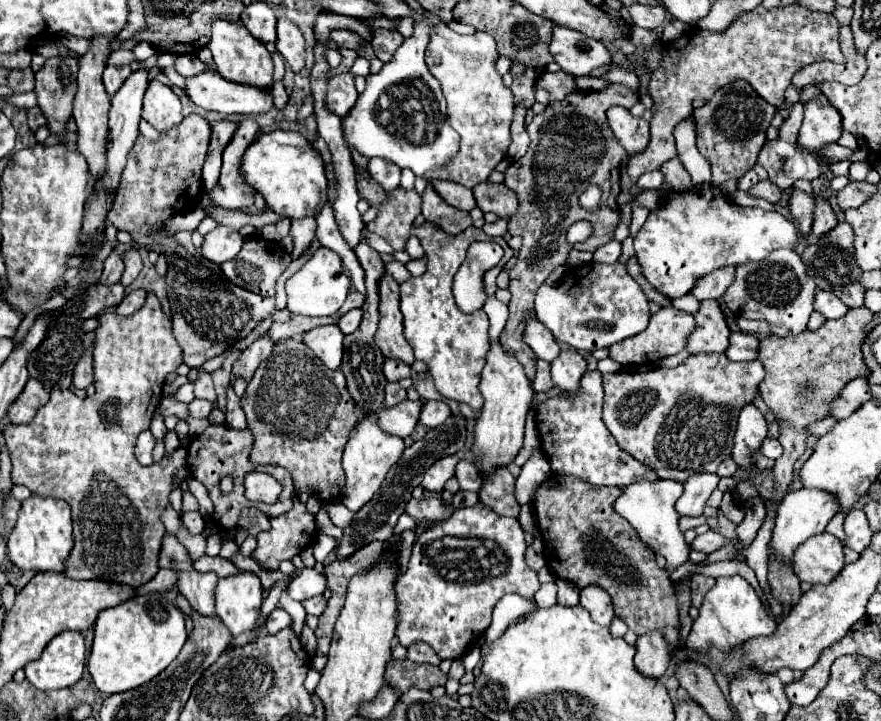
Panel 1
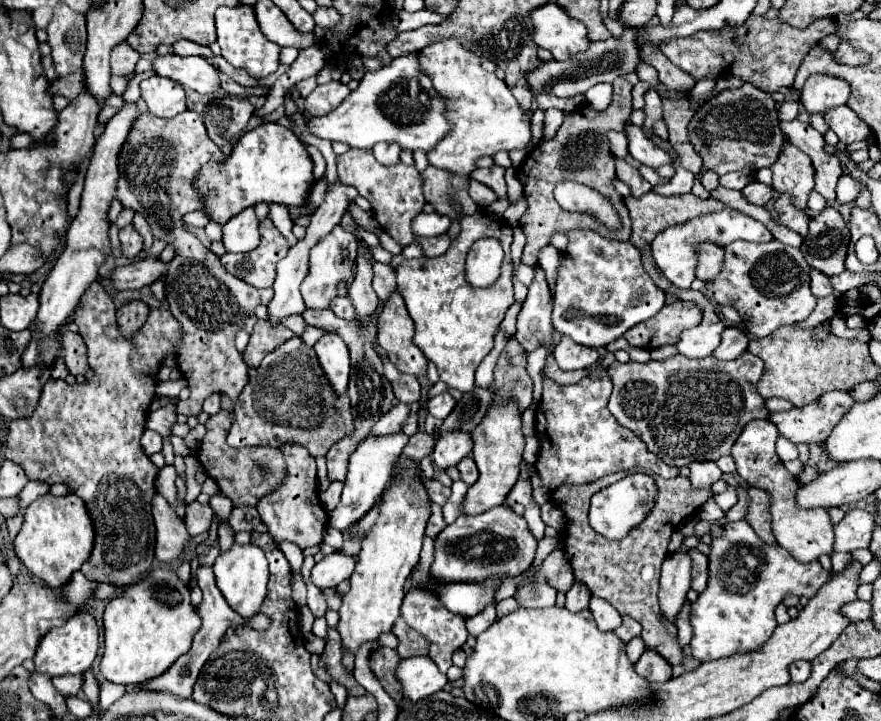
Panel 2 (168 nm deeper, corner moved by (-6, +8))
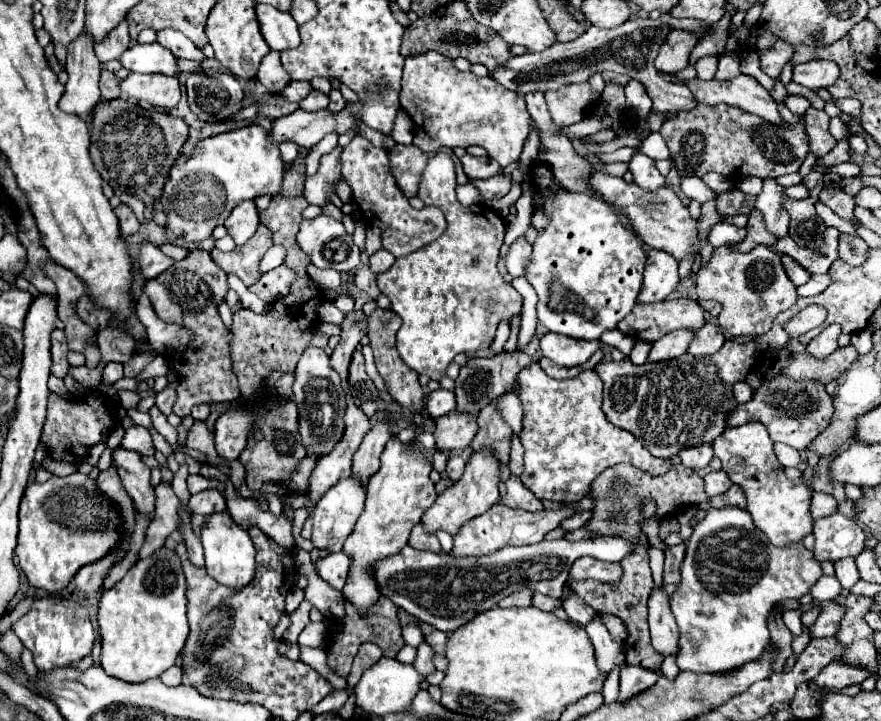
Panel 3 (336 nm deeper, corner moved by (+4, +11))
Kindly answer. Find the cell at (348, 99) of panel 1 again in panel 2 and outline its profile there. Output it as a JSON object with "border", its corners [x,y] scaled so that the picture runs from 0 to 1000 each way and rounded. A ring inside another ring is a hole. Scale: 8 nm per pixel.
{"border":[[[375,112],[370,118],[361,118],[350,135],[347,135],[347,154],[356,162],[363,160],[372,160],[375,154],[379,154],[395,132],[400,129],[400,123],[388,115],[388,112]]]}

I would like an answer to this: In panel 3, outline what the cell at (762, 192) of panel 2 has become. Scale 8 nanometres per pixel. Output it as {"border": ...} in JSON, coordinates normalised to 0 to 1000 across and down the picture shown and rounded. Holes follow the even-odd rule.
{"border":[[[840,264],[822,266],[813,275],[813,291],[817,300],[831,300],[838,294],[842,280],[844,280],[844,266],[840,266]]]}

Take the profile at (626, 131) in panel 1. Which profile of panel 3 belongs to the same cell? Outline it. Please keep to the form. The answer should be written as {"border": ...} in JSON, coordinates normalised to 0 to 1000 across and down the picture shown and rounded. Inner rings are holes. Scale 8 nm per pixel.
{"border":[[[720,214],[715,222],[715,239],[720,244],[720,255],[724,255],[733,266],[742,266],[754,258],[756,247],[745,236],[742,222],[731,214]]]}

